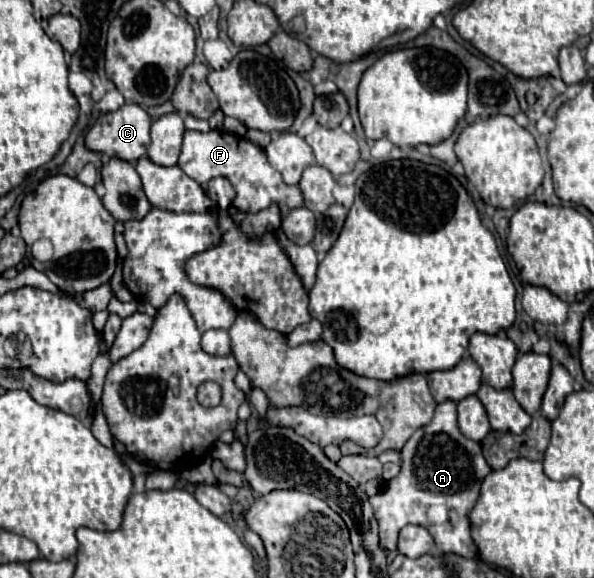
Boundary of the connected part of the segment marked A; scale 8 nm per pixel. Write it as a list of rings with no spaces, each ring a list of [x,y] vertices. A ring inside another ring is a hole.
[[[453,400],[437,404],[435,416],[427,426],[421,426],[401,450],[401,474],[387,482],[385,490],[371,496],[375,518],[379,522],[379,542],[385,550],[397,548],[397,534],[405,524],[419,524],[427,528],[435,546],[443,554],[459,554],[463,558],[477,558],[477,548],[469,530],[469,508],[479,496],[481,480],[491,472],[481,454],[481,446],[467,440],[457,428],[457,408]],[[431,504],[445,504],[447,522],[433,524],[427,518]]]

